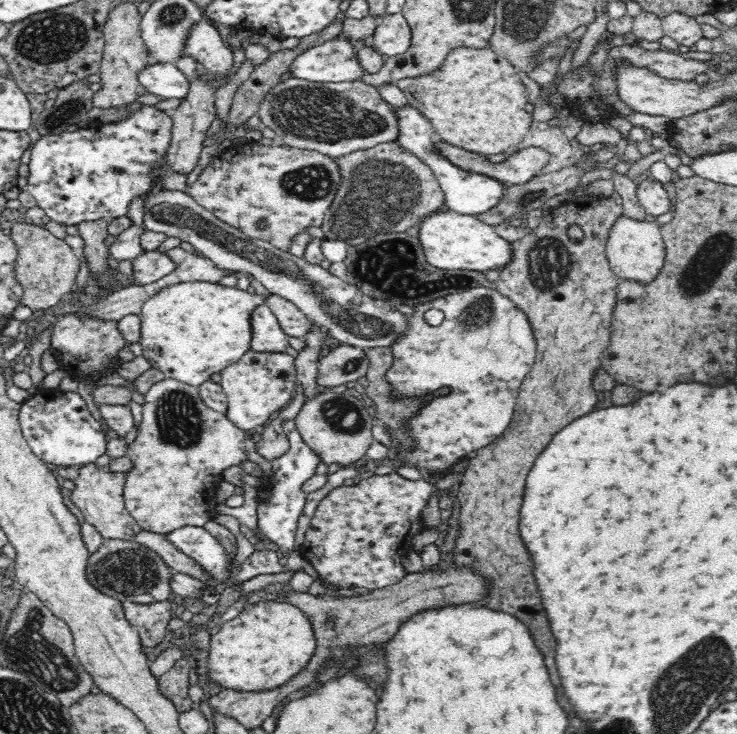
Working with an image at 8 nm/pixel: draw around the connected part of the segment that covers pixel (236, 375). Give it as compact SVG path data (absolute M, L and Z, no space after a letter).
M248 349L242 358L220 371L220 384L227 396L227 419L247 433L260 430L288 404L297 402L299 385L296 382L294 357L284 351L256 352Z

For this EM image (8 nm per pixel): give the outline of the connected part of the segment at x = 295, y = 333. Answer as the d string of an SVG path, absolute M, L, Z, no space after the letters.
M272 294L267 296L265 304L268 305L272 314L275 314L284 335L298 339L312 330L314 324L289 300Z

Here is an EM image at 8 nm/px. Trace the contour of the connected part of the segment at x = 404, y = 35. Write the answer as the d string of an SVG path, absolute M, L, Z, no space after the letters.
M402 13L386 15L373 32L374 48L387 57L404 54L411 45L411 28Z

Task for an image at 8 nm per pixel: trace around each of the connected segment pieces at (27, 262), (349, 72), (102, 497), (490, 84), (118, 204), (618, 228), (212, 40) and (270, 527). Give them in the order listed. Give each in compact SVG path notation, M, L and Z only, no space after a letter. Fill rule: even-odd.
M31 222L11 224L7 234L16 247L15 277L22 289L19 304L28 306L32 311L45 310L58 304L62 297L75 288L77 272L80 270L80 260L74 256L72 248L64 239L55 238L43 226L35 226Z
M336 37L299 54L287 68L290 78L310 82L356 81L365 70L352 54L348 39Z
M88 464L82 466L74 483L76 488L67 493L68 498L73 500L84 514L85 520L94 525L105 539L134 541L134 536L142 532L125 507L123 490L126 484L126 474L100 472L95 464Z
M488 46L479 49L456 47L450 50L441 65L431 73L403 78L395 85L404 93L409 106L423 114L432 130L440 136L442 141L464 150L481 155L498 154L498 152L510 153L528 132L531 114L526 112L524 84L511 62L497 55Z
M142 107L127 120L116 124L92 121L85 128L55 135L44 135L32 146L26 190L51 220L62 225L78 225L80 222L96 221L98 218L126 217L128 204L140 194L146 194L154 181L149 176L151 166L165 156L171 137L172 113L150 107Z
M620 214L620 218L616 218L609 230L606 244L606 258L616 276L642 283L650 282L661 271L665 256L661 225L628 218L626 214Z
M203 18L190 30L182 56L186 55L201 62L212 75L212 80L221 80L220 88L224 88L236 76L232 51L222 43L218 28L209 19Z
M284 419L280 426L289 438L289 449L286 454L270 460L272 476L264 475L259 485L256 486L257 526L262 537L268 540L270 545L275 544L281 550L293 550L295 549L298 520L306 506L307 493L304 492L302 486L316 475L316 468L322 461L317 452L304 442L295 427L295 419ZM260 490L265 490L265 497L259 494Z

